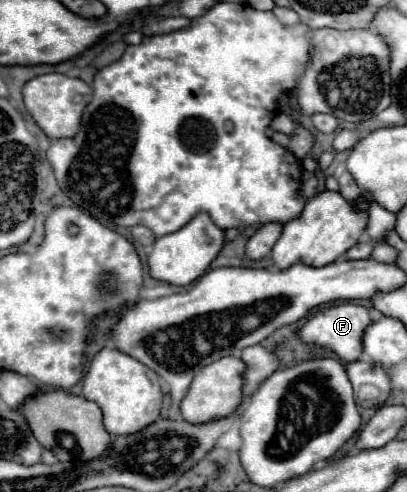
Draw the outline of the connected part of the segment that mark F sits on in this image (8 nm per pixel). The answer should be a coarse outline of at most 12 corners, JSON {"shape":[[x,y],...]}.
{"shape":[[321,308],[299,330],[345,362],[363,354],[369,308]]}

